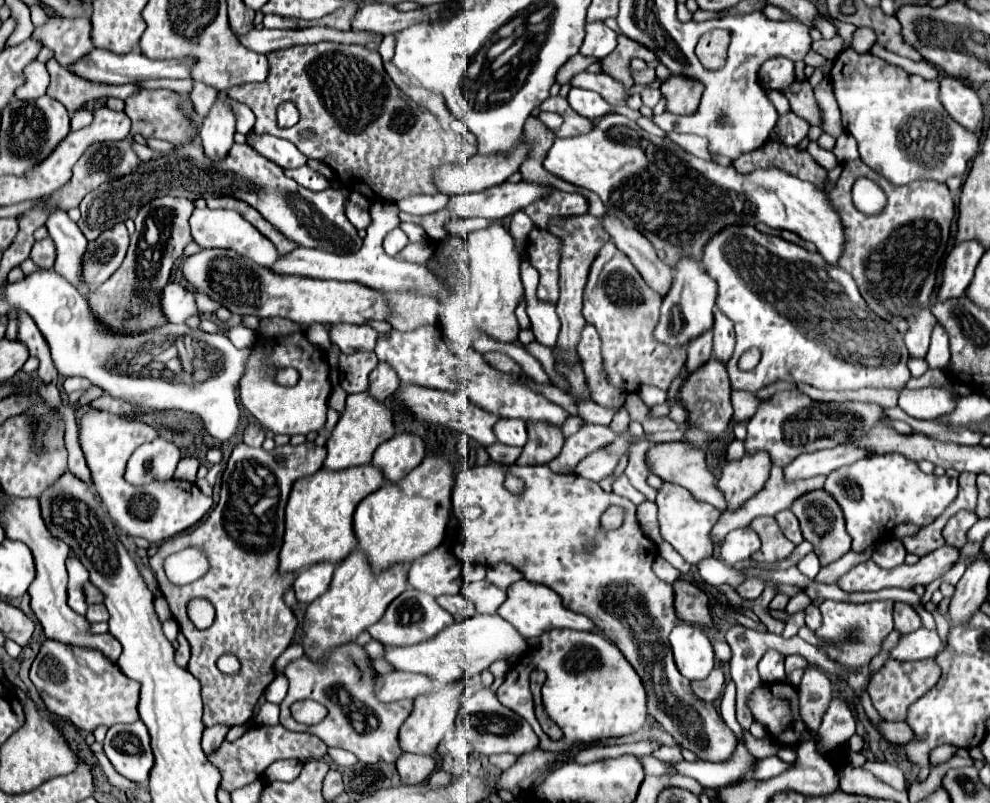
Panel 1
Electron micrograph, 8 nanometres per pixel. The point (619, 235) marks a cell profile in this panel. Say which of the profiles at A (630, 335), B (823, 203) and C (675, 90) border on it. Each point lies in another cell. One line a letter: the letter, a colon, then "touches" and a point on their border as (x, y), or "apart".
A: touches (636, 268)
B: touches (634, 228)
C: apart

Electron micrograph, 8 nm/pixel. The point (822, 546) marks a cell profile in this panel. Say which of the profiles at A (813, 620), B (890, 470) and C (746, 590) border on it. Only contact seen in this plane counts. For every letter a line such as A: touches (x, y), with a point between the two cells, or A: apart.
A: apart
B: touches (842, 514)
C: apart

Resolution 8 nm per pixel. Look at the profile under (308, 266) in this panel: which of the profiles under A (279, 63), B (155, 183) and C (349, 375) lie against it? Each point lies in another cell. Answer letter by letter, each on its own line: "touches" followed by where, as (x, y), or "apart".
A: touches (386, 203)
B: touches (330, 251)
C: apart

